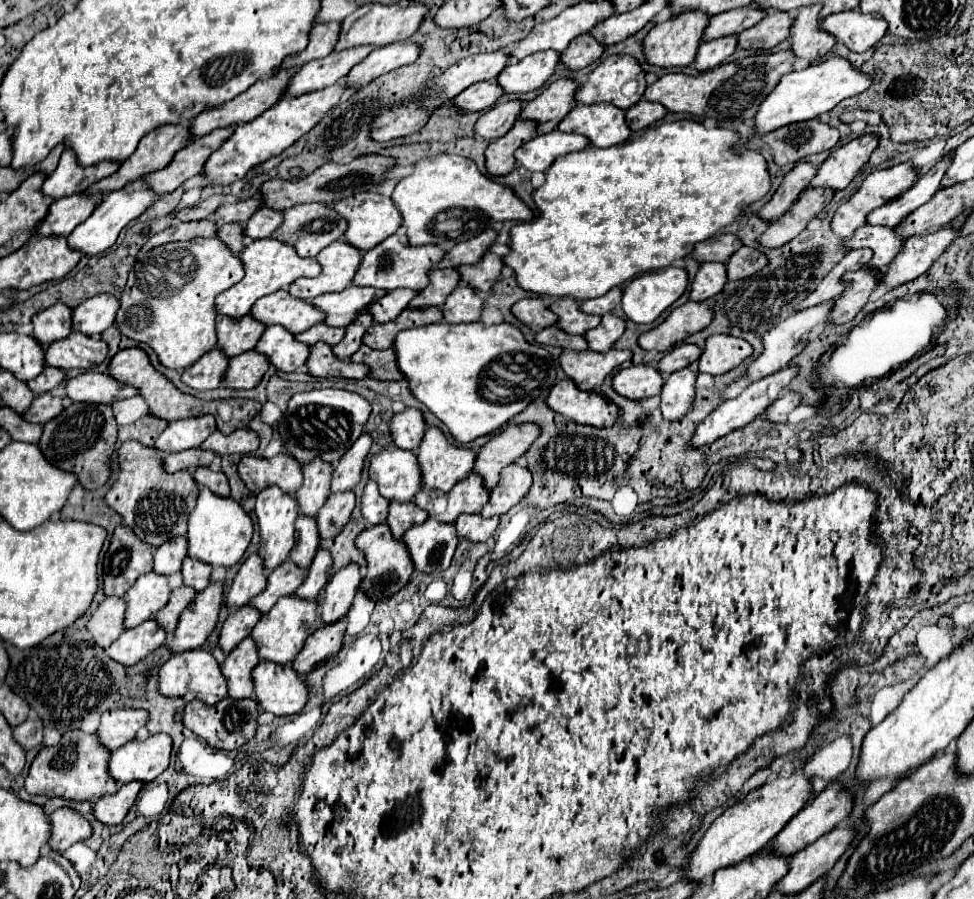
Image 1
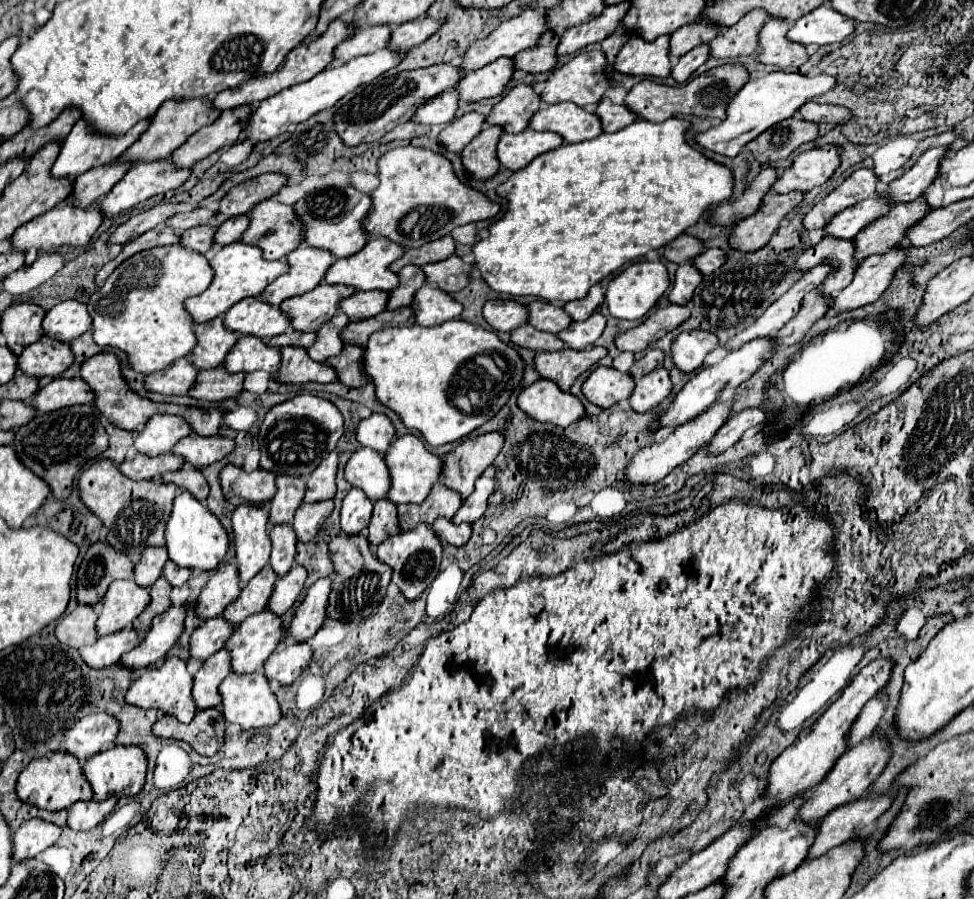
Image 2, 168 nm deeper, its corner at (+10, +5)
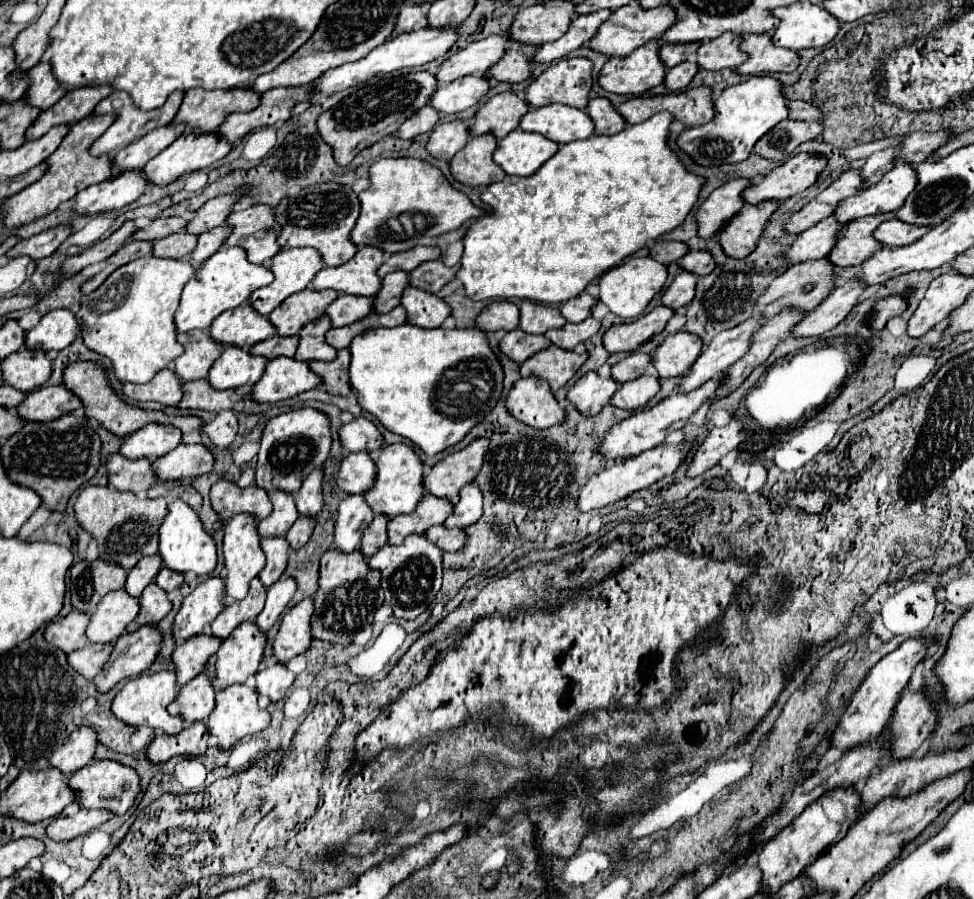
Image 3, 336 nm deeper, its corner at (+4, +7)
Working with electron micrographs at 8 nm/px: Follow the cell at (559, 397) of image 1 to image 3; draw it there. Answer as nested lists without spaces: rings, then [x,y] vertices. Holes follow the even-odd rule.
[[[534,376],[514,382],[506,398],[506,410],[526,426],[538,430],[562,424],[566,418],[566,412],[558,406],[548,382]]]

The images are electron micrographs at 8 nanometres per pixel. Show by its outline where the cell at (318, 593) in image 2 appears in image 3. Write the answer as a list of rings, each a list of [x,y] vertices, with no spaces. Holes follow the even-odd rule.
[[[312,598],[302,600],[288,612],[284,612],[280,620],[278,634],[272,642],[272,654],[276,662],[286,664],[290,658],[308,650],[312,636],[310,636],[310,616],[314,612]]]

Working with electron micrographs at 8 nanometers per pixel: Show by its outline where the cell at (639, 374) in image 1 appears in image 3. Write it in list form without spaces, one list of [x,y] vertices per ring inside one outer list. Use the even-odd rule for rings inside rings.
[[[588,372],[566,392],[566,398],[580,414],[596,416],[614,392],[616,382],[612,382],[612,378],[600,378],[596,372]]]

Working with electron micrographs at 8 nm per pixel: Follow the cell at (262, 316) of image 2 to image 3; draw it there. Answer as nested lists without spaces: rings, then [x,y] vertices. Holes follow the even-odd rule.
[[[242,304],[238,308],[222,312],[208,330],[210,338],[218,344],[230,344],[240,348],[250,348],[270,336],[276,334],[274,326],[266,316],[260,316],[250,308],[250,304]]]

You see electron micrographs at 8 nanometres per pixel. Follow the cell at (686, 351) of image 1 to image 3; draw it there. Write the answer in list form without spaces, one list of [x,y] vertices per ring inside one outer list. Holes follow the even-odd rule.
[[[632,352],[628,354],[624,360],[620,360],[618,364],[612,366],[612,380],[620,386],[628,380],[634,380],[638,376],[642,376],[642,370],[650,364],[650,354],[642,354],[642,352]]]

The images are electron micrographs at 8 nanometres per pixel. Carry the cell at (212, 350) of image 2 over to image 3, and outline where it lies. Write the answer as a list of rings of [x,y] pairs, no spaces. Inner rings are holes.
[[[190,330],[190,332],[178,334],[176,338],[184,346],[184,354],[174,360],[176,376],[182,382],[206,378],[222,346],[218,346],[218,342],[210,342],[210,336],[204,330]]]

